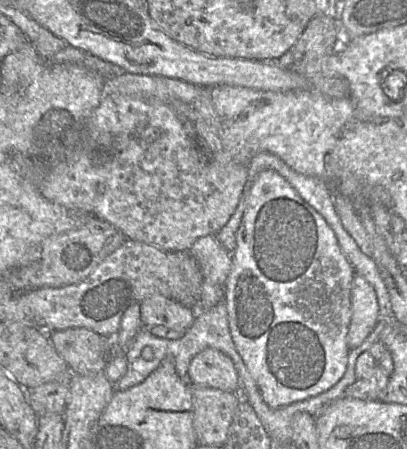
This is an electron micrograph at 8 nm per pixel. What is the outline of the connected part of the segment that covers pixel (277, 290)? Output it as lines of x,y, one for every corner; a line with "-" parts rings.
265,170
258,174
250,189
236,233
236,241
237,246
232,254
232,268
224,286
228,322
235,347
257,384
263,400
268,406
278,408
324,393
343,377
347,368
349,353
347,335
352,316
351,291
355,274
338,244
334,231
323,216
309,205
284,177
274,170

